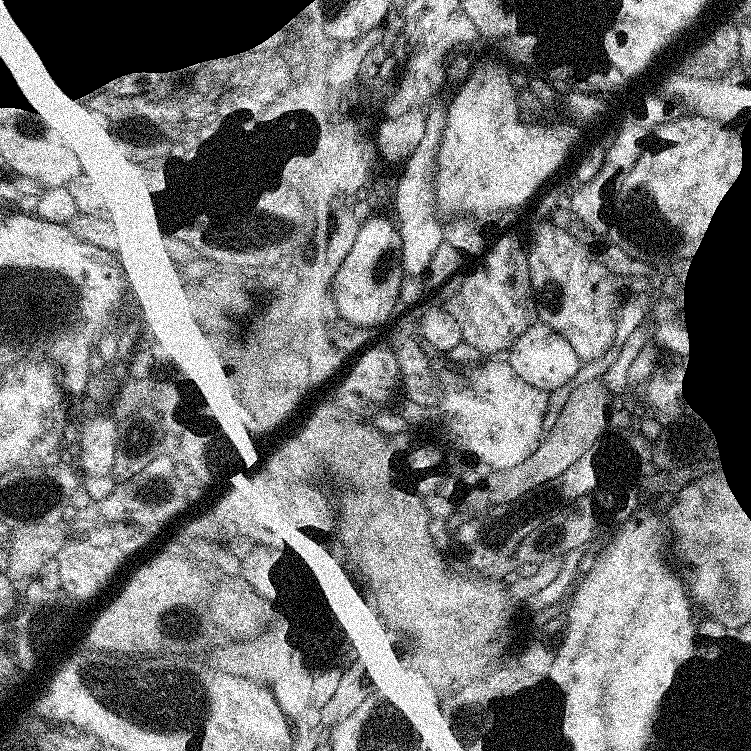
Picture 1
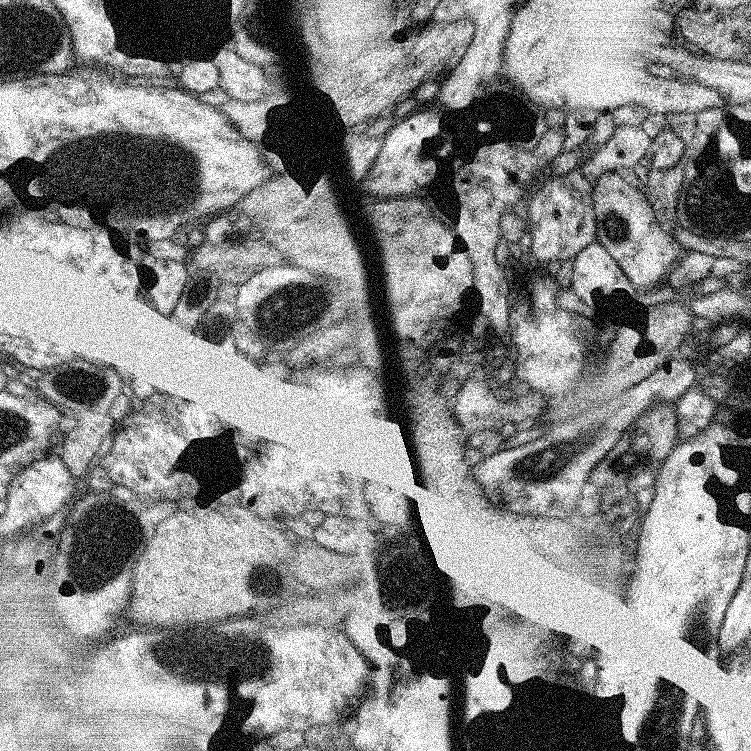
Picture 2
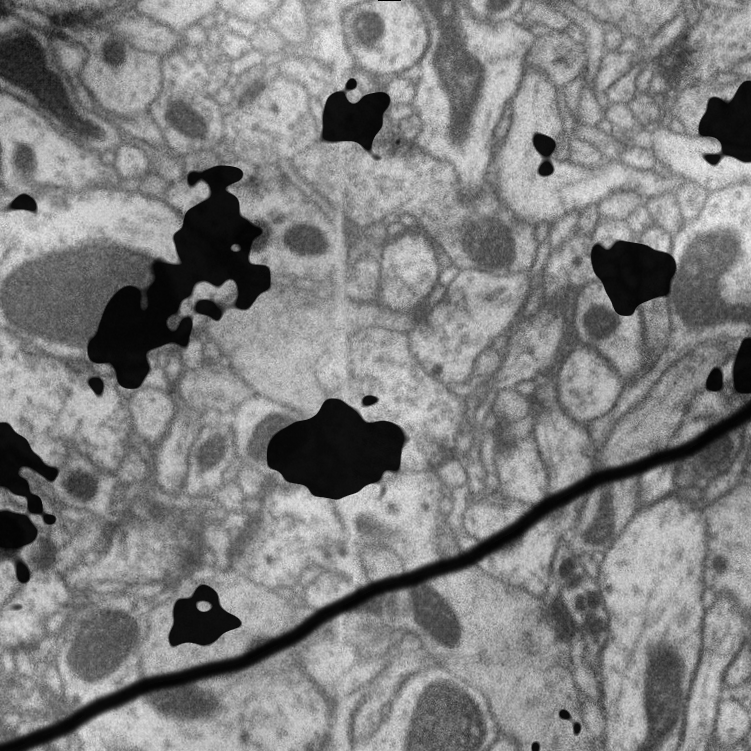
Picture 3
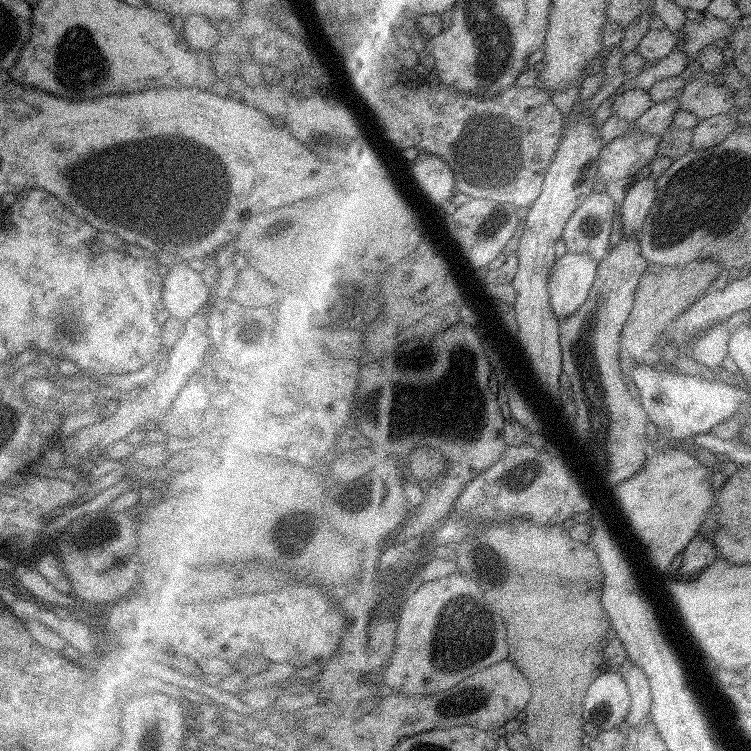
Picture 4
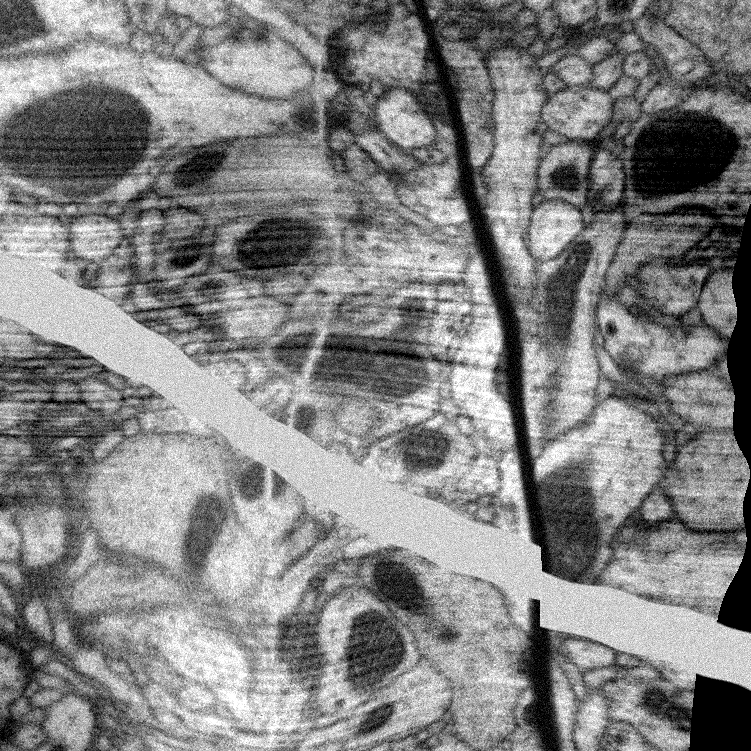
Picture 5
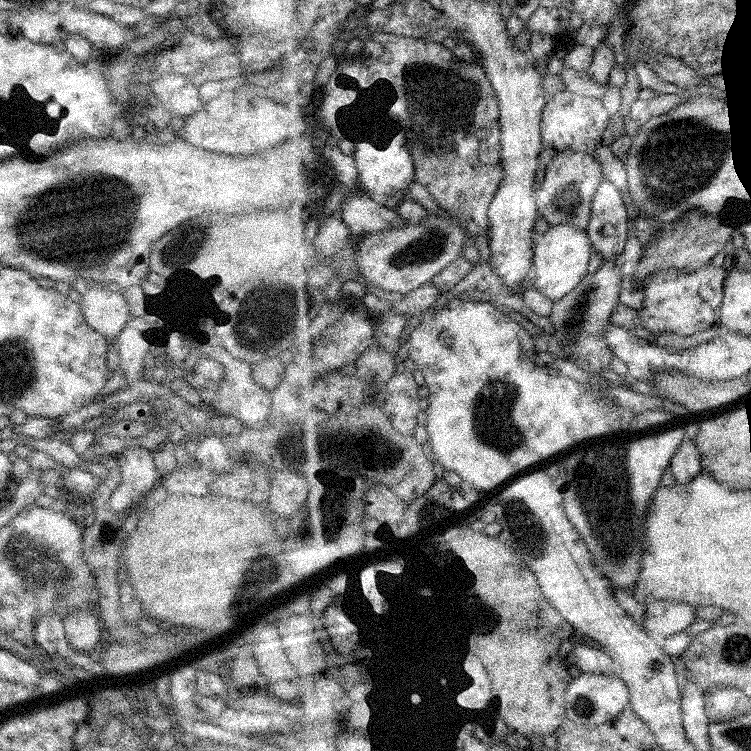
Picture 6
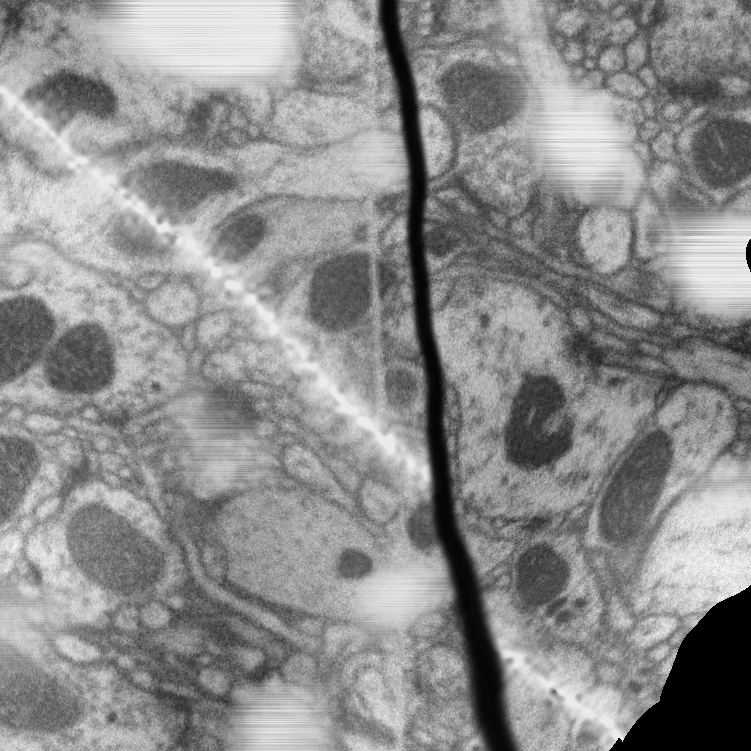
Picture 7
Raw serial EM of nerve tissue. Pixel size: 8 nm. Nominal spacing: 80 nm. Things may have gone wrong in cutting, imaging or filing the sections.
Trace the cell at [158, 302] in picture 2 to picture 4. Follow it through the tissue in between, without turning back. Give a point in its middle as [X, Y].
[182, 292]

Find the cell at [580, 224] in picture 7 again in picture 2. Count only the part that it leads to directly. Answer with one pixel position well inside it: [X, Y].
[601, 280]

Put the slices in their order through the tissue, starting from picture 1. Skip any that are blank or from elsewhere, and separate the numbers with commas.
1, 2, 3, 4, 5, 6, 7

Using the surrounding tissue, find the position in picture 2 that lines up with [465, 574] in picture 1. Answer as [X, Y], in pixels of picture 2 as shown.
[520, 516]

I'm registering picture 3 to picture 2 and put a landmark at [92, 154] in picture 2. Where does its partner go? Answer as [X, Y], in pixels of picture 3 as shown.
[45, 274]

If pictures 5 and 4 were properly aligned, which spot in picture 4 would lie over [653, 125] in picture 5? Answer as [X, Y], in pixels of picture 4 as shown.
[694, 162]

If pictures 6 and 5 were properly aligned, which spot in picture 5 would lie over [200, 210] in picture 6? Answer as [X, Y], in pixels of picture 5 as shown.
[216, 135]

